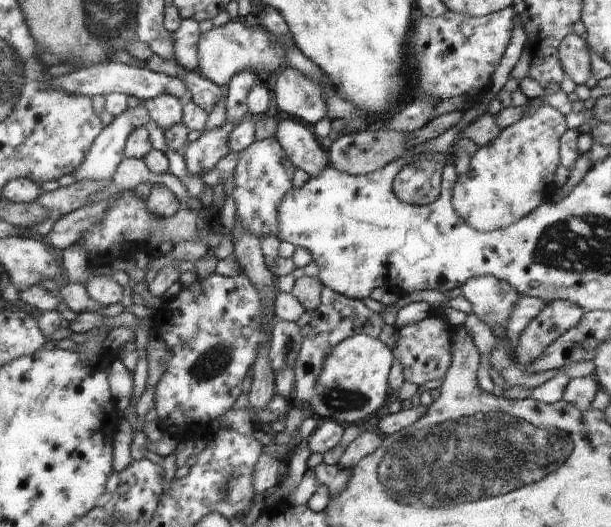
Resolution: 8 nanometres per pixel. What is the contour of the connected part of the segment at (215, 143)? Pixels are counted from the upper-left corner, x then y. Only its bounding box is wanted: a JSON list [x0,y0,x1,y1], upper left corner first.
[182,121,234,176]

